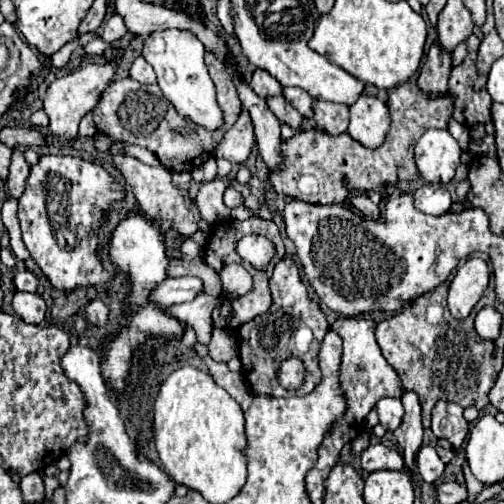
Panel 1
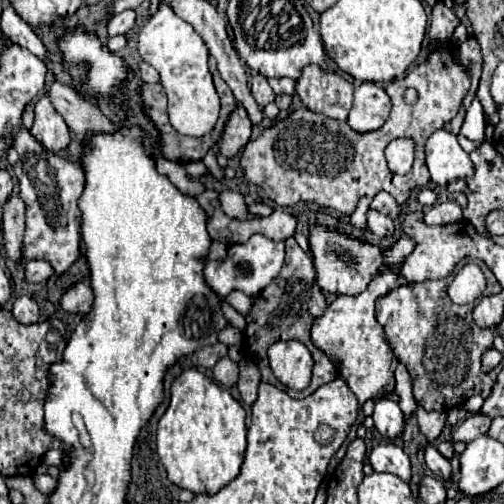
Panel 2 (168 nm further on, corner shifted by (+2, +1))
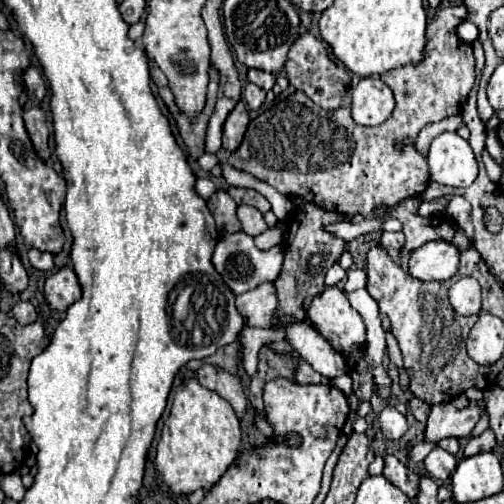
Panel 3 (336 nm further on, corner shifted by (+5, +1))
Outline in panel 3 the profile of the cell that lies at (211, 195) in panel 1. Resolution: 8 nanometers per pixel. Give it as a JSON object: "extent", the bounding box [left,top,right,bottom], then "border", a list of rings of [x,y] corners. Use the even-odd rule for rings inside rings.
{"extent":[237,205,267,237],"border":[[[241,205],[241,207],[237,209],[237,215],[239,215],[239,221],[243,223],[243,231],[249,233],[251,237],[257,237],[257,235],[261,235],[261,233],[267,229],[267,223],[263,221],[261,211],[255,209],[255,207]]]}

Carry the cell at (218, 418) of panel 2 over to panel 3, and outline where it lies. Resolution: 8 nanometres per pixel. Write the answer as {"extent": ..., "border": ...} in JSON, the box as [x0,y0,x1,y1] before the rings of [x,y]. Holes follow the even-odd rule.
{"extent":[157,379,241,495],"border":[[[197,379],[185,381],[173,399],[169,419],[157,445],[157,473],[175,491],[189,495],[197,489],[211,489],[235,461],[241,445],[239,419],[231,405]]]}

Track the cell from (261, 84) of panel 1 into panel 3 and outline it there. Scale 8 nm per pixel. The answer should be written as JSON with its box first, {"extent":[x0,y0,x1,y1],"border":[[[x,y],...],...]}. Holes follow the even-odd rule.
{"extent":[243,83,265,109],"border":[[[247,83],[243,89],[243,97],[245,97],[249,109],[259,109],[259,105],[265,101],[265,91],[261,87],[257,87],[255,83]]]}

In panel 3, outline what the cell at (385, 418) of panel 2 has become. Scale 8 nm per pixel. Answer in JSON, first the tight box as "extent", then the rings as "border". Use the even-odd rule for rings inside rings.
{"extent":[379,405,407,439],"border":[[[387,405],[379,415],[381,431],[387,439],[401,439],[407,433],[407,419],[393,405]]]}

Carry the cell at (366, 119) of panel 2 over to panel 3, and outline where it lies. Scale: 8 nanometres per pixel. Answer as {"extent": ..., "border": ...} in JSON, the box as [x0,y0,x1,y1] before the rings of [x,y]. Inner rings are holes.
{"extent":[353,77,395,125],"border":[[[365,77],[353,91],[353,119],[359,125],[381,125],[395,107],[393,91],[381,77]]]}

